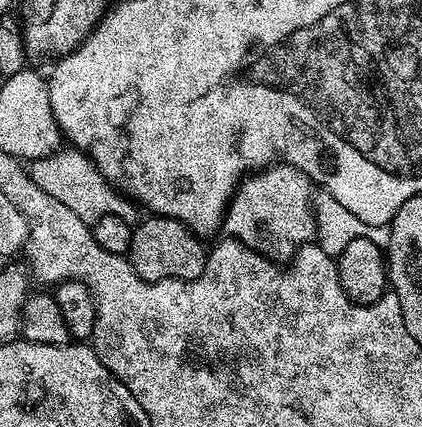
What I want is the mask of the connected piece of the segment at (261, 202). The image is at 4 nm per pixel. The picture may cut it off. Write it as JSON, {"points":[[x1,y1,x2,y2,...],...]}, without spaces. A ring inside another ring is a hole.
{"points":[[273,162,268,166,246,175,237,186,229,202,223,221,223,228,232,239,248,241,249,232,257,232,261,240,274,240,277,248,286,254,292,253,295,246,308,244,317,231,315,208,309,204,309,195,315,191,308,176,295,166,284,162]]}

